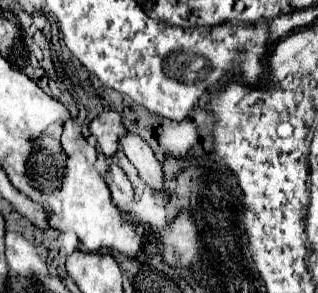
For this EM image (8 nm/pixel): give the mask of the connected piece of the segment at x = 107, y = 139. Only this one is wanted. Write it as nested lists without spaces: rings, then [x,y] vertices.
[[[106,110],[90,122],[90,134],[96,136],[98,146],[106,156],[112,156],[118,150],[118,138],[126,132],[122,126],[120,114],[116,110]]]

